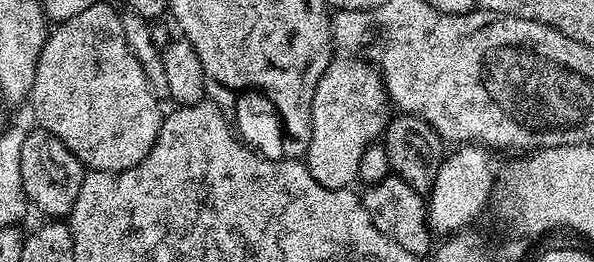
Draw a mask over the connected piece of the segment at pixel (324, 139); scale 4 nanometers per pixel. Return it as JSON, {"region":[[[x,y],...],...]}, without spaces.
{"region":[[[349,55],[342,57],[345,57],[342,61],[334,59],[329,62],[323,79],[319,79],[315,87],[313,134],[307,154],[307,164],[313,178],[323,183],[323,187],[332,189],[347,189],[357,181],[359,159],[363,159],[363,151],[367,151],[367,147],[374,144],[384,134],[391,120],[391,112],[389,113],[391,100],[380,72],[364,59],[354,59]]]}

